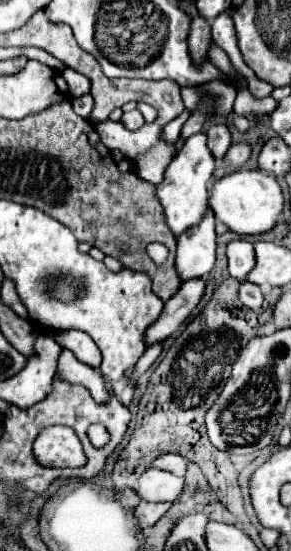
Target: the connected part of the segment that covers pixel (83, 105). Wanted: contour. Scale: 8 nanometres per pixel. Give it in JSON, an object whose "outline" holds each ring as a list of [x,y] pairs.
{"outline":[[[91,94],[72,99],[72,107],[75,113],[83,118],[88,118],[94,106]]]}

